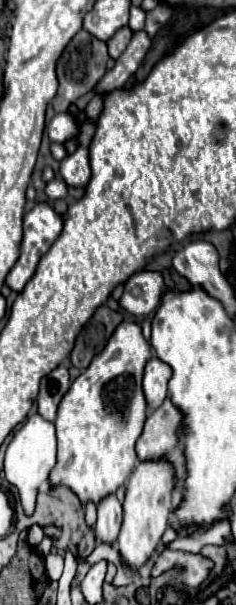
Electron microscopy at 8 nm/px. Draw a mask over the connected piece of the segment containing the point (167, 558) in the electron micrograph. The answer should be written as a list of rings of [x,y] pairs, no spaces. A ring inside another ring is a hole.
[[[163,551],[163,555],[157,559],[151,575],[159,575],[171,567],[185,567],[185,577],[187,585],[197,587],[201,581],[209,575],[209,569],[212,569],[214,563],[209,558],[202,556],[200,553],[185,553],[185,551]]]

